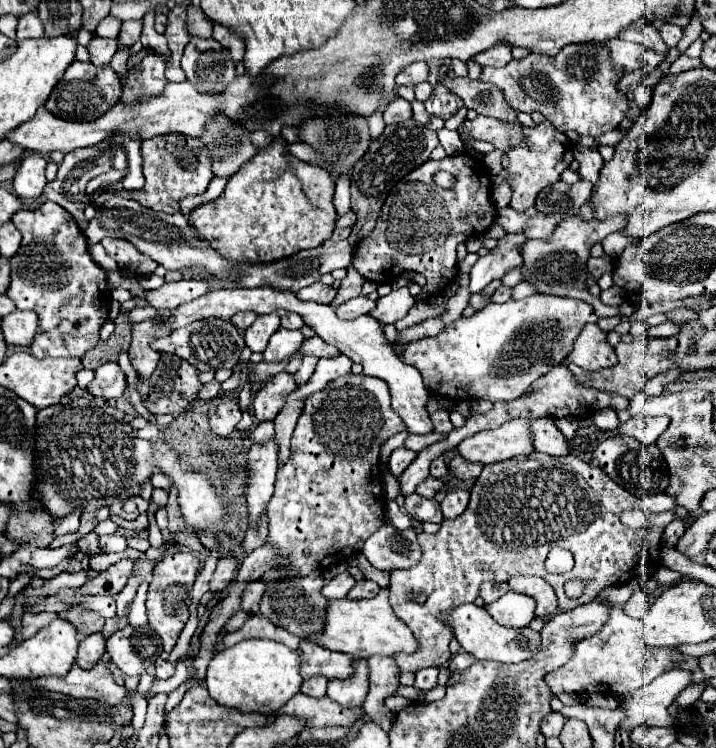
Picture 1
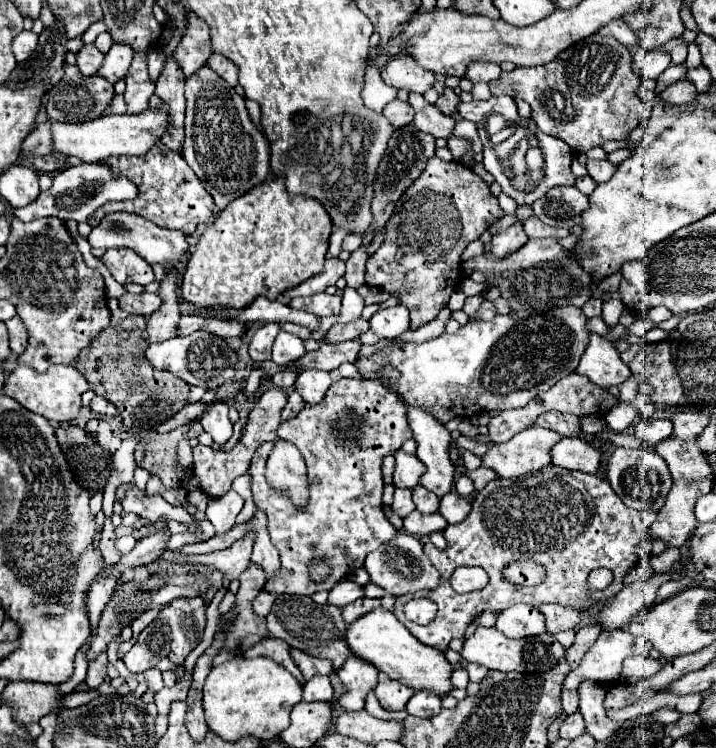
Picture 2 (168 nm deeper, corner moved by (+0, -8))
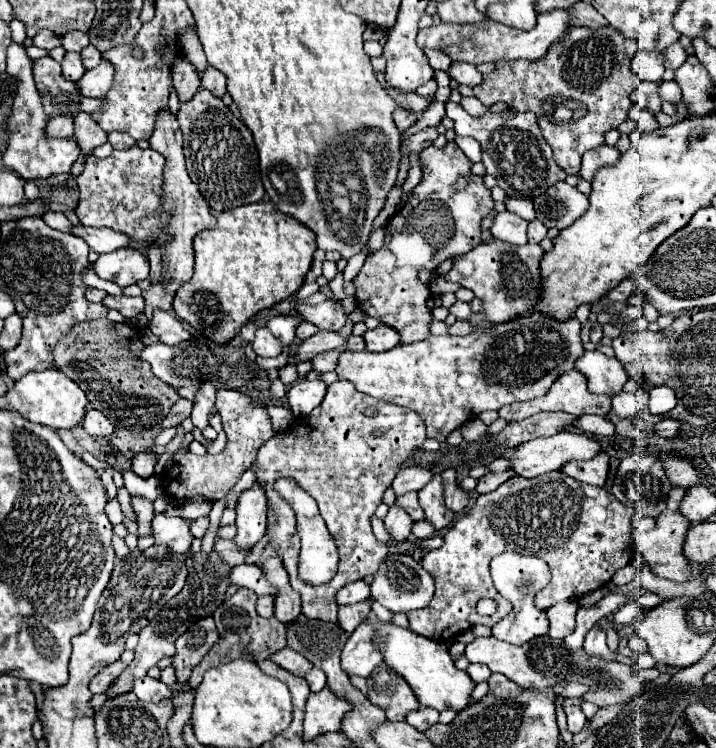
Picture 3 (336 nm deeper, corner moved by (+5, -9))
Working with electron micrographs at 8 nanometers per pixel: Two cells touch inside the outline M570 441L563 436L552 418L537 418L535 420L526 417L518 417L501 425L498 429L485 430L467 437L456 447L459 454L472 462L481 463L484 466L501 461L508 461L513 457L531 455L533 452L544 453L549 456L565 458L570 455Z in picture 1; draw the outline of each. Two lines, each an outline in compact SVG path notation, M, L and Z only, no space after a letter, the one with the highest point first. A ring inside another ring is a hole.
M518 417L498 429L485 430L467 437L456 447L459 454L484 466L535 452L531 419Z
M537 418L531 420L530 430L533 435L533 447L535 452L549 456L565 458L570 455L570 441L563 436L552 418Z

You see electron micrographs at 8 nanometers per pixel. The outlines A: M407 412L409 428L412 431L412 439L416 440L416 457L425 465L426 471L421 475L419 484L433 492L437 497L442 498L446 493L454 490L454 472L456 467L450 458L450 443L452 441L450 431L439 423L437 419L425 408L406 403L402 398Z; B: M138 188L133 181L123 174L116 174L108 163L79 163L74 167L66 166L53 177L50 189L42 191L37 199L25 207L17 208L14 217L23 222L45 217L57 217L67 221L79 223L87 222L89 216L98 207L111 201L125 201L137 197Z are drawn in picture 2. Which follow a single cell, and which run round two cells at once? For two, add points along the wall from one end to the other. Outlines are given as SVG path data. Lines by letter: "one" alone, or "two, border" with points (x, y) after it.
A: one
B: one

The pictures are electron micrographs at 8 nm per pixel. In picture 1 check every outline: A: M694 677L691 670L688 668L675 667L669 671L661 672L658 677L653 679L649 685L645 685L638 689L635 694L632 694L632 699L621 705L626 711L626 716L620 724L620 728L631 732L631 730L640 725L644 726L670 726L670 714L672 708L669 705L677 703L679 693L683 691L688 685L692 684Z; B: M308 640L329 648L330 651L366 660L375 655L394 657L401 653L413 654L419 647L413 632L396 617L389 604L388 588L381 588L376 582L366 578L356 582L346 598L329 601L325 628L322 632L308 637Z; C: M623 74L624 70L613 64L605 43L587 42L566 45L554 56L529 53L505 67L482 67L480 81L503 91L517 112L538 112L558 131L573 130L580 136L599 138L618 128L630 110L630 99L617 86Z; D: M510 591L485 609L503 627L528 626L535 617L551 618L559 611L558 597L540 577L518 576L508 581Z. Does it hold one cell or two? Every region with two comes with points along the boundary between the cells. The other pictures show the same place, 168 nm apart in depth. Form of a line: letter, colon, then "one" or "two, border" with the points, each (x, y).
A: one
B: two, border (381, 588), (370, 598), (346, 598)
C: one
D: two, border (510, 590), (523, 592), (530, 596), (535, 602), (534, 612), (536, 616)

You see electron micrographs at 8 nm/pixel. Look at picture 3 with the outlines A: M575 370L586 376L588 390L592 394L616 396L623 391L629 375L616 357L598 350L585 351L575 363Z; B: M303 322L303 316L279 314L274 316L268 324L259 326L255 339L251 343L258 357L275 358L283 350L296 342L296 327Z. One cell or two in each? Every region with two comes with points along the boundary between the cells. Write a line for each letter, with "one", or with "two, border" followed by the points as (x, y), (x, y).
A: one
B: two, border (266, 325), (275, 337), (283, 349)

